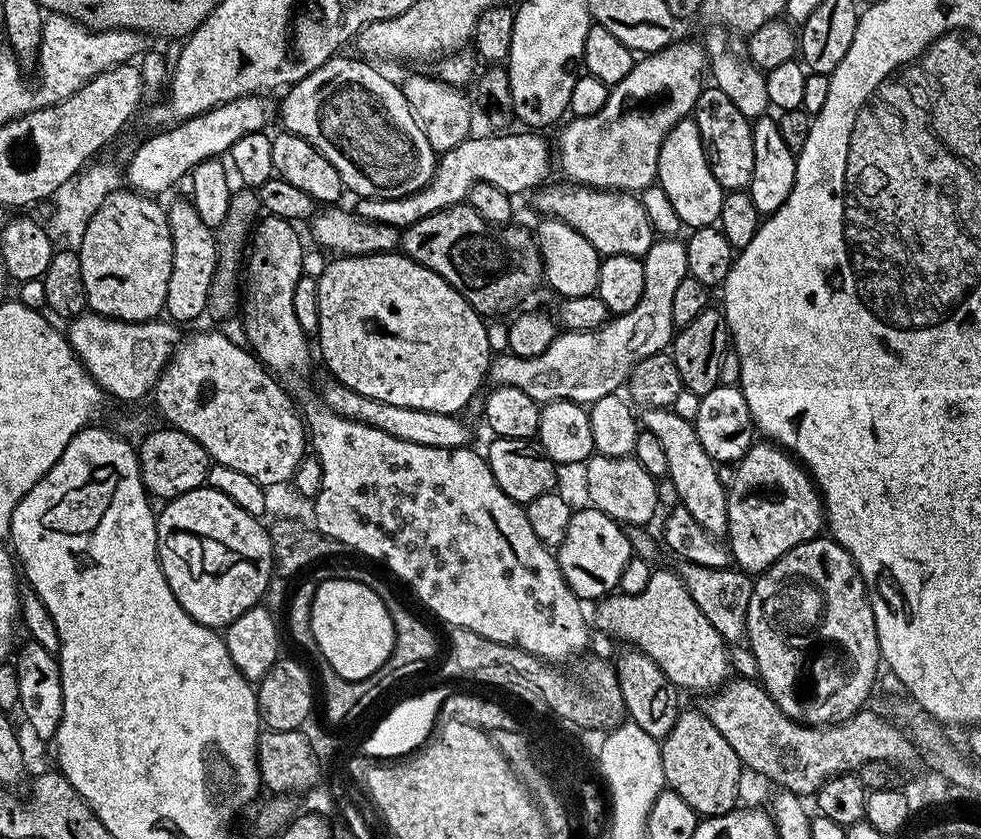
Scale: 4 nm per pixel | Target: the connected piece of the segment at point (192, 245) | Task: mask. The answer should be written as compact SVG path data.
M191 199L176 200L167 205L166 211L173 244L173 269L166 286L165 309L177 325L183 326L206 313L206 294L210 294L210 282L216 269L216 234L198 218Z

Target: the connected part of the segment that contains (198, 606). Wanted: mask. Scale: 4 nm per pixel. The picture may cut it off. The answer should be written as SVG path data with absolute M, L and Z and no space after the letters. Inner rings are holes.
M207 486L175 496L163 507L156 518L156 553L174 598L178 598L182 610L200 624L217 630L227 629L243 612L263 601L260 599L274 577L269 529L265 525L263 528L257 517L246 514L242 506L234 506L226 494L218 494L218 490Z

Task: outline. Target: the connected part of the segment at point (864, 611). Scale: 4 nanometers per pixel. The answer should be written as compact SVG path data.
M821 534L812 540L802 542L794 546L794 550L786 550L778 562L774 562L765 572L755 577L750 594L750 606L748 607L748 631L746 633L746 644L752 647L752 656L756 659L756 668L760 671L759 683L774 698L776 705L791 720L797 720L800 724L811 724L813 726L827 726L830 724L842 724L851 716L856 716L865 711L868 699L872 696L872 687L876 684L876 671L882 668L882 657L880 655L880 643L878 642L878 630L872 602L868 594L868 588L860 576L858 566L854 558L841 546L831 535Z

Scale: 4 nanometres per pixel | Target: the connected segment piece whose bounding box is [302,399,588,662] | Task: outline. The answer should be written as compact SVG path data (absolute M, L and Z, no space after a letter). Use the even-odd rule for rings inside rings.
M319 399L308 400L302 404L302 417L310 437L310 448L322 470L322 482L318 494L314 497L316 504L316 520L314 526L322 534L337 540L341 546L357 548L364 556L372 560L384 559L384 564L400 580L405 580L416 591L416 596L440 620L452 624L453 629L464 628L474 634L482 634L482 638L490 638L499 644L511 644L529 656L544 662L560 662L576 656L588 644L588 624L584 621L582 602L570 590L566 578L560 569L559 559L542 542L538 542L534 530L530 530L530 522L526 518L524 508L502 492L494 480L485 457L480 452L472 452L471 447L442 450L434 446L418 446L414 442L402 442L402 438L394 438L374 426L366 426L357 420L351 420L324 407Z

